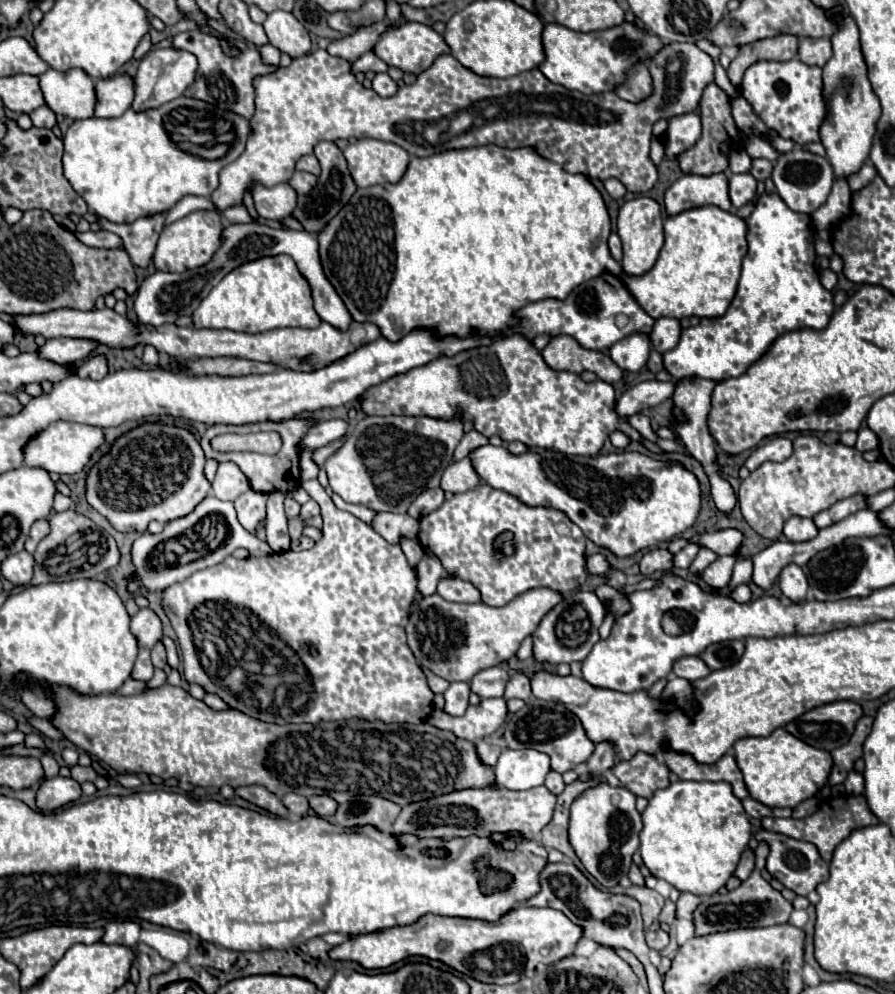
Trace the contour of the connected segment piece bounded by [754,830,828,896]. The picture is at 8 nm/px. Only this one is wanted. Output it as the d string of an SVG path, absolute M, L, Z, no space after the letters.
M758 830L754 834L754 838L758 842L766 842L770 848L768 858L766 858L766 870L772 874L772 878L782 882L788 890L796 892L798 896L808 896L812 890L816 890L816 886L820 882L828 880L828 864L820 858L814 844L794 840L784 834L776 834L776 832L768 832L768 830Z

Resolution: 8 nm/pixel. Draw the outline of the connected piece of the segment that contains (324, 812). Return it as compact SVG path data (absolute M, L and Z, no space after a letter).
M312 796L310 800L310 808L320 816L320 818L326 818L326 816L332 816L338 808L338 804L330 798L330 796Z

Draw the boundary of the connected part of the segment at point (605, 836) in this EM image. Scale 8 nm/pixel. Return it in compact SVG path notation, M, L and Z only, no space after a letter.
M598 784L586 790L572 802L570 808L570 844L588 870L606 890L614 888L620 876L630 872L632 856L638 850L638 834L642 830L642 818L636 810L636 796L630 790L614 788L610 784Z

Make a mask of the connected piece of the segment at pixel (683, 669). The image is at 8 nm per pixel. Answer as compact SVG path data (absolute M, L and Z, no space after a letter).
M686 656L686 658L680 658L674 662L672 666L672 672L684 680L700 680L702 676L708 676L710 670L706 668L706 664L702 664L702 660L698 656Z

